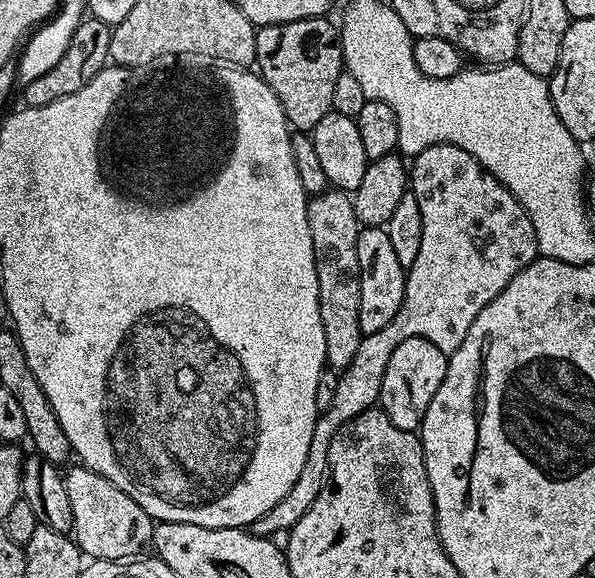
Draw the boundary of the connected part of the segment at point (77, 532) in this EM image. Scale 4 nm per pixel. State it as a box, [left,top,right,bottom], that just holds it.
[64,464,154,562]

